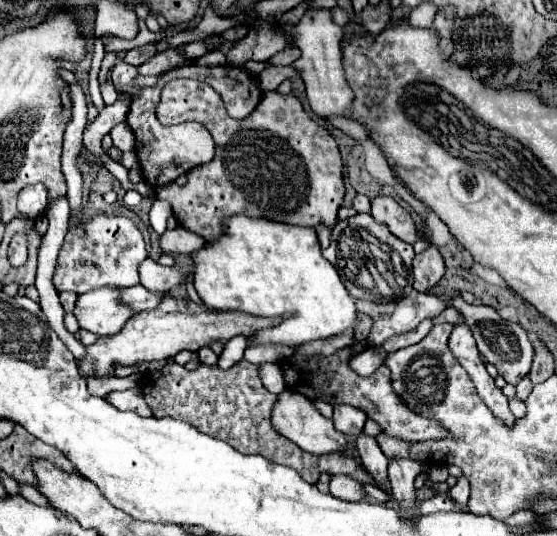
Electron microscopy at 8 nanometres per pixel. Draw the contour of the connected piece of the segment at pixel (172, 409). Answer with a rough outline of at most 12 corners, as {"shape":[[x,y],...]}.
{"shape":[[171,362],[139,388],[155,418],[243,454],[373,484],[341,452],[307,454],[273,428],[259,366]]}

